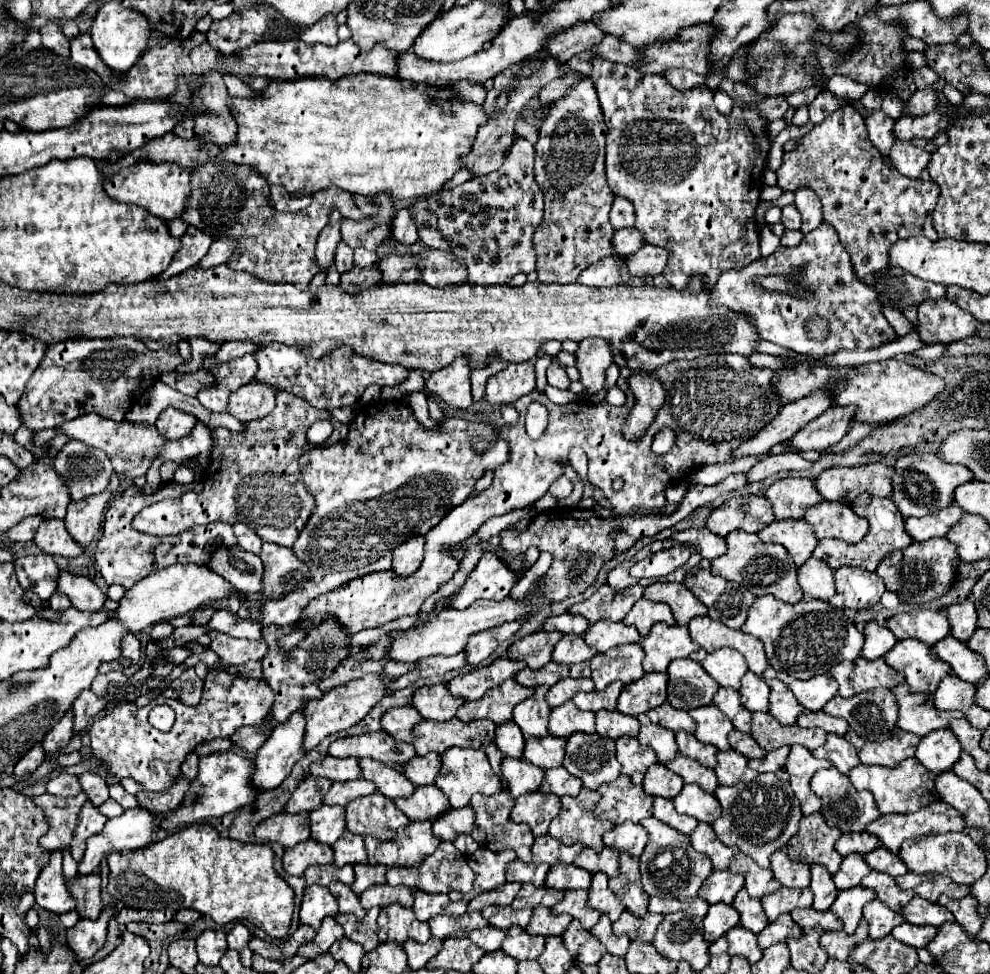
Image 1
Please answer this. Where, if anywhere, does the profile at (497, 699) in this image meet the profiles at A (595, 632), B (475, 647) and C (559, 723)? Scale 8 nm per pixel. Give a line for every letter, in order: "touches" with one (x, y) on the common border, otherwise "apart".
A: apart
B: apart
C: apart

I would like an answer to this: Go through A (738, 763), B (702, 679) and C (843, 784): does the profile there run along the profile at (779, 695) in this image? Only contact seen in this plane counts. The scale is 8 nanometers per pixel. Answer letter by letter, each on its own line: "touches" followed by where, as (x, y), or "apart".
A: apart
B: apart
C: apart

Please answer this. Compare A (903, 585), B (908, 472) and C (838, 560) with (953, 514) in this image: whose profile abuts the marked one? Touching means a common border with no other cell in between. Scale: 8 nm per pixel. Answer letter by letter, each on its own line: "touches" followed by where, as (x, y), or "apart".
A: touches (929, 538)
B: touches (929, 514)
C: touches (907, 530)

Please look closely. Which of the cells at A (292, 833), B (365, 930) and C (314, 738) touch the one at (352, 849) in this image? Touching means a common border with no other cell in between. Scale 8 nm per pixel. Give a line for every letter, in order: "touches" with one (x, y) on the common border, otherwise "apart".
A: apart
B: apart
C: apart

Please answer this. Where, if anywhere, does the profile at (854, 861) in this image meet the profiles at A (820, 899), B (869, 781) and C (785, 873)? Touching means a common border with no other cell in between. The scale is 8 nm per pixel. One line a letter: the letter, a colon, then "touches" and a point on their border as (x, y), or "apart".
A: touches (834, 884)
B: apart
C: apart

